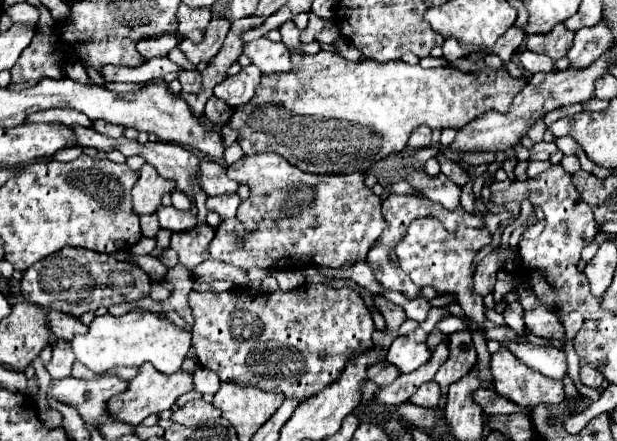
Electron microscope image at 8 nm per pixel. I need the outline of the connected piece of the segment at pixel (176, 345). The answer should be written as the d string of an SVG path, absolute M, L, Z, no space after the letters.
M132 309L122 317L110 313L96 317L88 333L76 335L72 339L74 355L94 373L104 373L118 365L140 367L142 363L152 363L160 373L176 373L182 367L182 361L190 349L190 331L174 325L168 317L150 313L146 309Z

